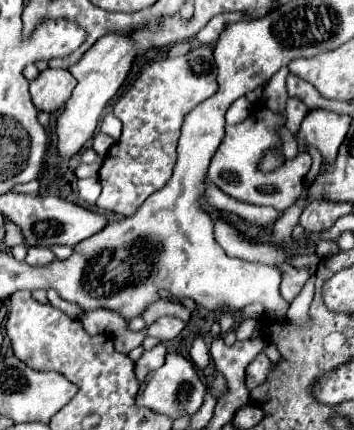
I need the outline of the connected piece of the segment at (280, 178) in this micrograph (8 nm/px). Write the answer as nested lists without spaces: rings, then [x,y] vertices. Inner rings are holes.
[[[258,105],[246,121],[242,121],[238,125],[226,125],[226,135],[210,161],[208,179],[216,187],[220,187],[226,195],[230,195],[238,201],[252,203],[252,205],[268,205],[274,209],[288,209],[302,195],[304,175],[310,171],[312,157],[308,153],[298,153],[294,159],[288,159],[284,163],[284,167],[280,167],[272,173],[260,173],[256,169],[262,153],[268,147],[280,145],[280,139],[276,137],[274,129],[282,123],[284,123],[284,119],[280,115],[272,113],[266,105]]]

